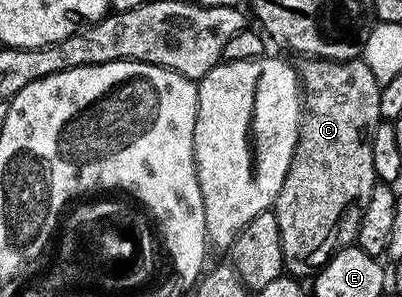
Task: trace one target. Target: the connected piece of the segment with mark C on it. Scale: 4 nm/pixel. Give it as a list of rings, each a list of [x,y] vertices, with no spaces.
[[[361,57],[352,59],[351,62],[329,62],[323,58],[306,58],[303,66],[297,67],[300,79],[300,90],[304,95],[304,113],[302,115],[302,133],[300,135],[300,145],[296,151],[297,157],[302,158],[302,166],[306,169],[306,174],[297,174],[291,172],[287,174],[284,184],[280,188],[278,198],[272,207],[272,213],[276,216],[278,227],[280,228],[280,240],[282,241],[283,259],[298,262],[301,258],[306,258],[309,254],[314,254],[326,241],[330,238],[330,233],[334,230],[334,225],[342,218],[342,213],[353,204],[354,201],[365,200],[370,197],[376,189],[376,179],[374,177],[374,169],[372,168],[372,132],[376,132],[379,122],[383,121],[380,116],[380,92],[382,87],[376,80],[376,76],[372,76],[372,68],[368,68],[368,64]]]

